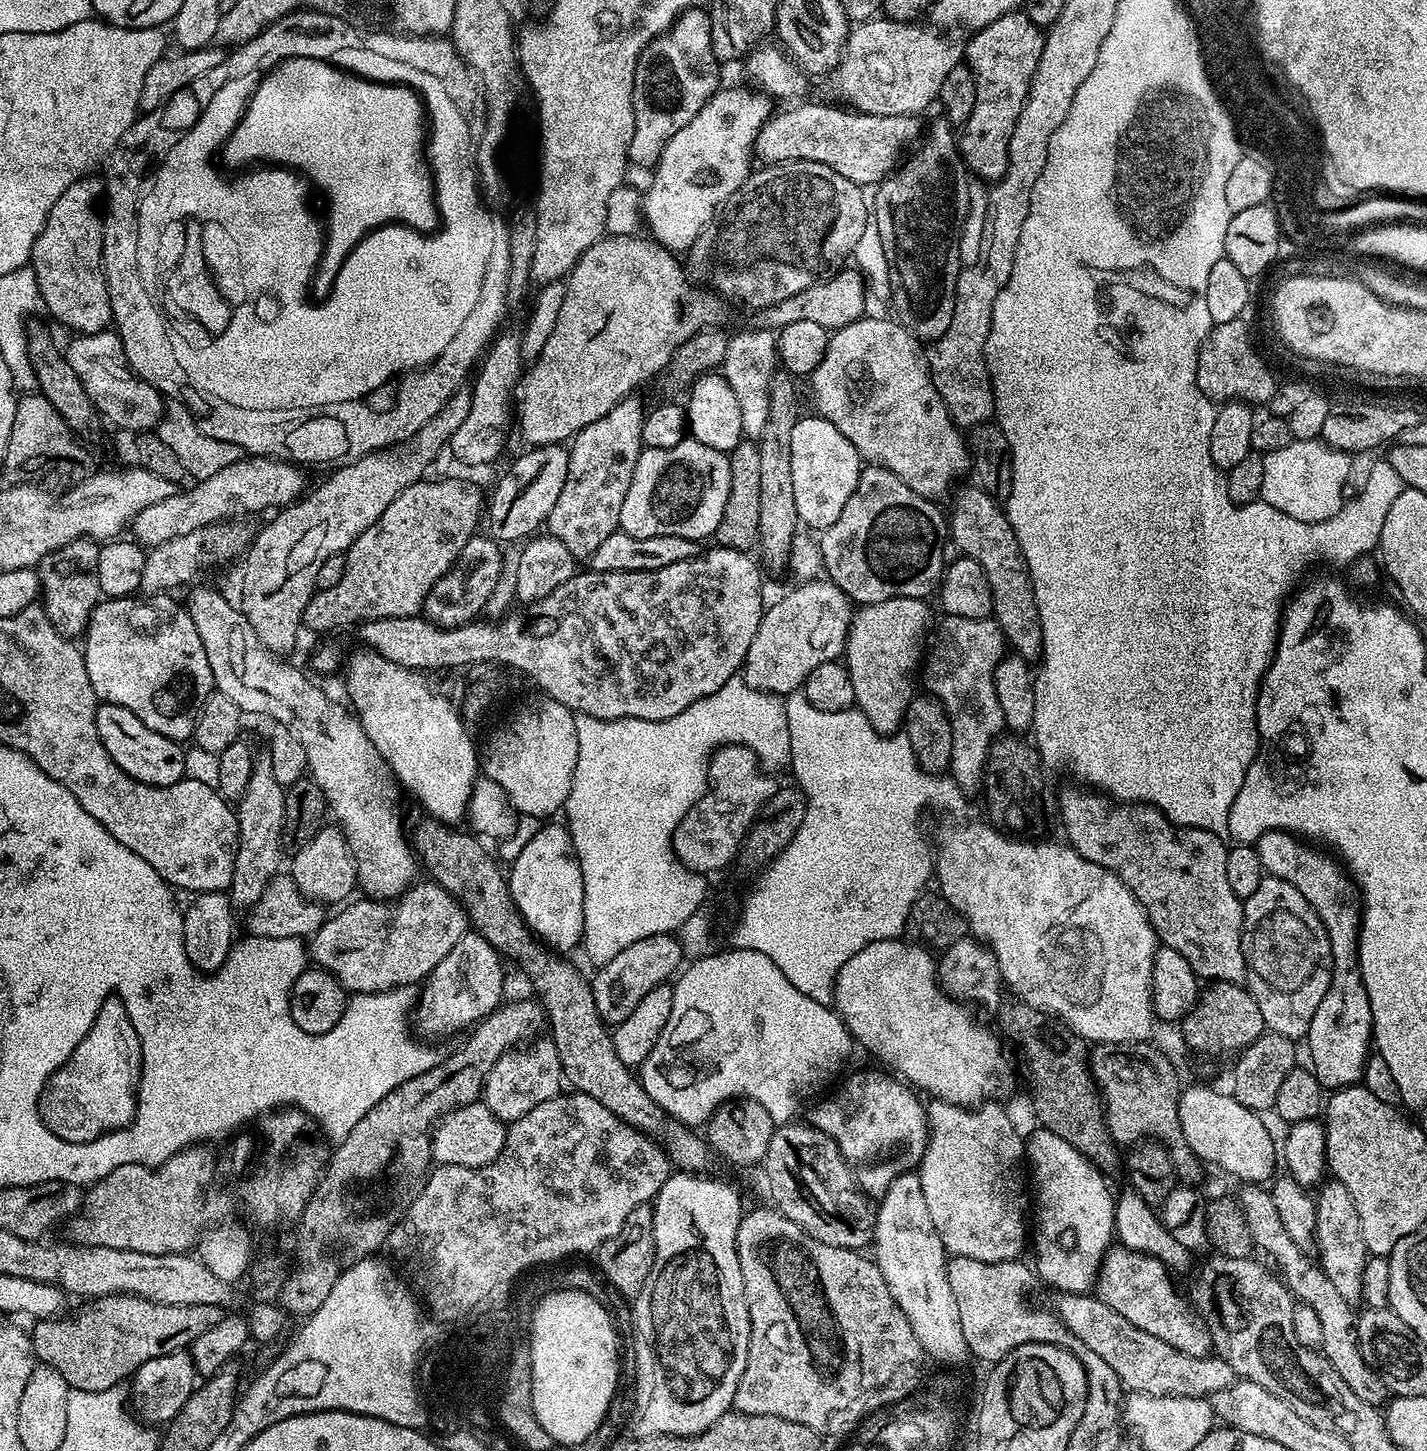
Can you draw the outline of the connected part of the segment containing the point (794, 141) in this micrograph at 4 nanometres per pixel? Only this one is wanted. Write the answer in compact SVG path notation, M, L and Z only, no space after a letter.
M800 104L797 108L790 109L789 112L777 111L769 116L768 121L762 126L756 139L755 155L759 159L761 156L765 165L784 164L787 160L822 162L822 166L830 166L830 170L838 170L838 174L842 174L842 178L850 178L850 182L861 186L867 186L867 184L876 186L901 163L905 155L903 152L908 147L911 149L921 139L922 124L920 128L921 117L919 115L879 116L840 108L831 108L828 104Z

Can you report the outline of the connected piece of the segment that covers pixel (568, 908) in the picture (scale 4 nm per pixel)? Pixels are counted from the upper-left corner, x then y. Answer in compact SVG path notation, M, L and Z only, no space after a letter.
M556 822L545 823L538 830L538 834L534 834L534 838L526 842L522 854L518 854L518 858L511 861L506 879L512 900L516 909L524 916L524 921L528 923L528 929L553 949L564 950L560 948L572 948L575 944L577 947L584 935L584 883L571 834L563 823L552 823Z

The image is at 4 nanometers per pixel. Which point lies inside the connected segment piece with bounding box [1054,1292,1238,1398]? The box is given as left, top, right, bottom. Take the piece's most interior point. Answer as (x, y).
(1145, 1364)

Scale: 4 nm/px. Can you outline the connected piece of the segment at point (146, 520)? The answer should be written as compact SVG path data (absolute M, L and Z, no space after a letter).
M272 456L241 458L205 480L195 481L189 492L178 490L170 498L162 498L162 502L154 502L154 506L146 506L142 514L132 519L131 535L141 545L156 548L170 538L178 538L194 530L202 530L202 526L228 522L233 518L244 518L240 516L246 515L247 512L264 512L267 508L280 510L292 504L299 500L305 491L305 469L287 459L276 459Z

